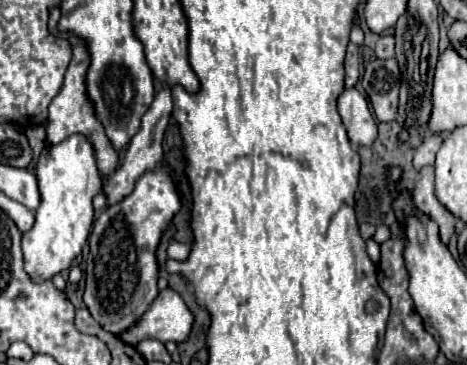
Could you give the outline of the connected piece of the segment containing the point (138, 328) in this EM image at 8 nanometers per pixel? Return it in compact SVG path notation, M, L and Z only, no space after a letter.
M166 288L160 290L160 294L140 316L140 320L118 336L130 346L138 346L138 342L146 338L156 338L160 342L182 342L192 328L192 320L194 318L180 294L176 294L172 288Z

